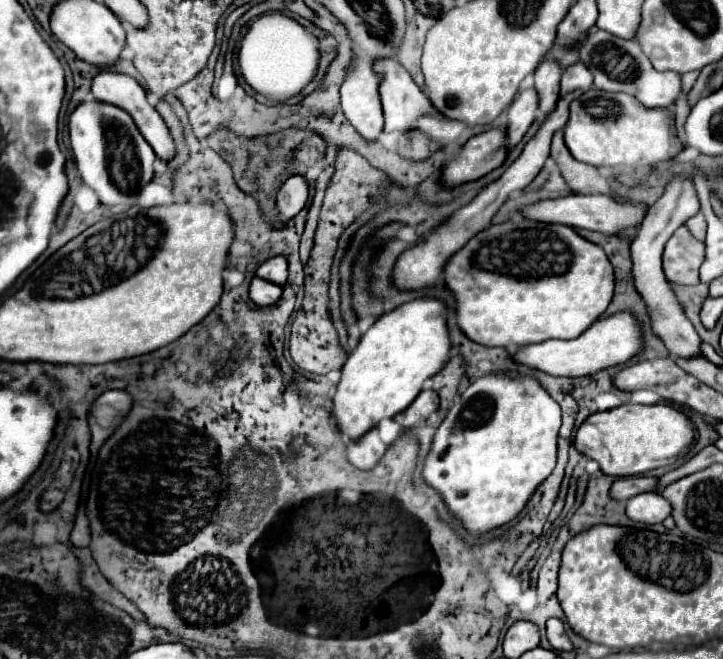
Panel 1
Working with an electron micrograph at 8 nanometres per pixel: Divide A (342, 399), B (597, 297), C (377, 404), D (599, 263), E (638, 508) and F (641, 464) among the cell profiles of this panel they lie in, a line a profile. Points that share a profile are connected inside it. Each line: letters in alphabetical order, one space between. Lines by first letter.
A C
B D
E
F

